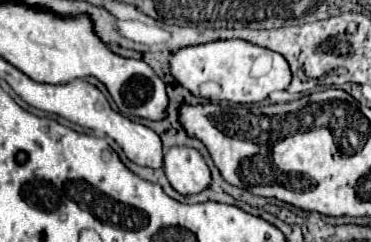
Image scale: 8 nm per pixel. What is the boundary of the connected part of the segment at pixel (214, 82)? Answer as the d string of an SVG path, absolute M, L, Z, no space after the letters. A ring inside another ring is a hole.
M215 40L181 48L173 52L171 74L195 96L209 98L211 102L263 102L271 92L285 90L291 84L291 68L281 54L245 40Z

